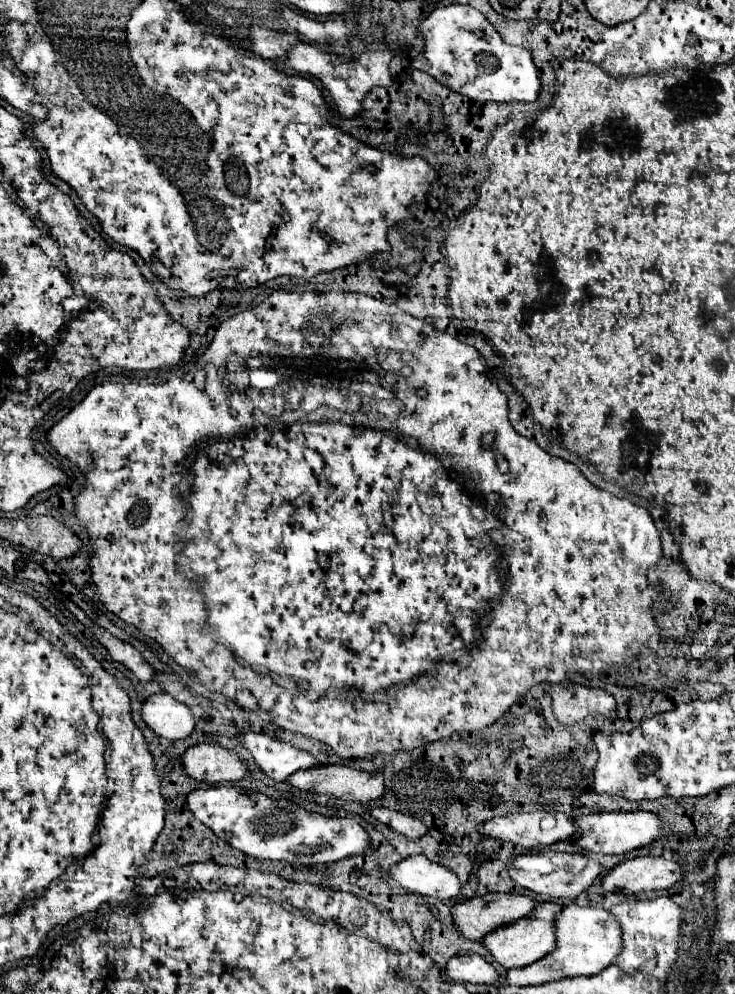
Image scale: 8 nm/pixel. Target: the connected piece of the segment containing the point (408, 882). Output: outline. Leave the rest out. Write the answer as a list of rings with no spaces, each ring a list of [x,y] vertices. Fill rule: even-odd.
[[[413,855],[391,867],[391,877],[407,891],[437,897],[457,899],[461,895],[461,881],[455,871],[429,861],[425,855]]]

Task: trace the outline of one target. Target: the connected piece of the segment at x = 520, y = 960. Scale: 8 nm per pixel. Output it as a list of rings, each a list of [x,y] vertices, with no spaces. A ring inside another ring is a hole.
[[[539,903],[537,911],[533,915],[519,919],[517,923],[509,927],[499,927],[493,935],[487,935],[483,945],[491,951],[491,955],[505,967],[505,969],[523,969],[527,965],[533,965],[535,961],[547,957],[555,951],[557,939],[555,939],[555,919],[563,907],[557,903]]]

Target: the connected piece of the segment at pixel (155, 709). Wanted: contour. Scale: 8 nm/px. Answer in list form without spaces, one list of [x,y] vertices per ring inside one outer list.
[[[167,693],[151,695],[143,703],[143,721],[159,737],[165,737],[169,741],[185,739],[195,729],[195,717],[191,709]]]

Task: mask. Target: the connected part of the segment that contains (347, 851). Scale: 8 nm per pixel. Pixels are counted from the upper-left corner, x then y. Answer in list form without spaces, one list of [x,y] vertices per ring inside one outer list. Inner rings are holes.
[[[233,785],[197,789],[189,793],[187,805],[191,813],[219,839],[257,859],[315,865],[335,863],[345,857],[365,855],[367,851],[371,851],[371,837],[357,821],[311,813],[287,799],[271,799],[263,793],[251,797],[243,789]]]

